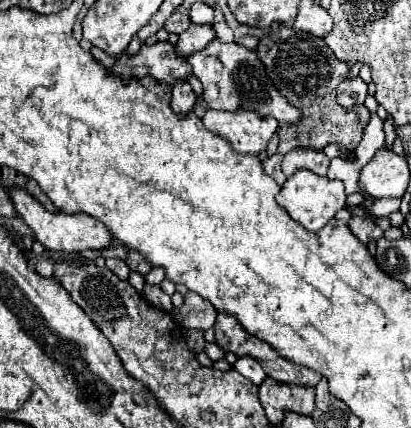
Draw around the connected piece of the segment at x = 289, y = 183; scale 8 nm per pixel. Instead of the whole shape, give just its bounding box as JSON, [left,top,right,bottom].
[277,171,345,231]

